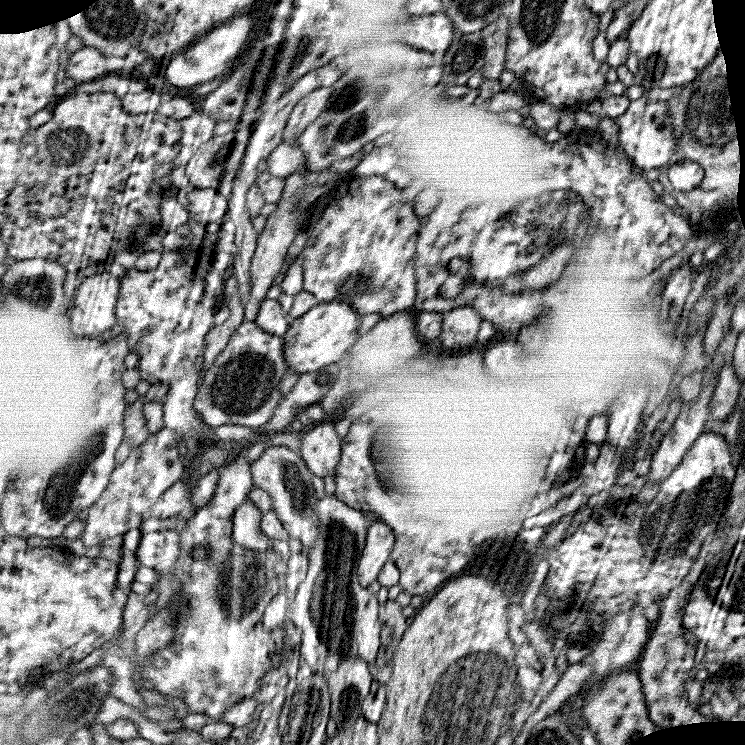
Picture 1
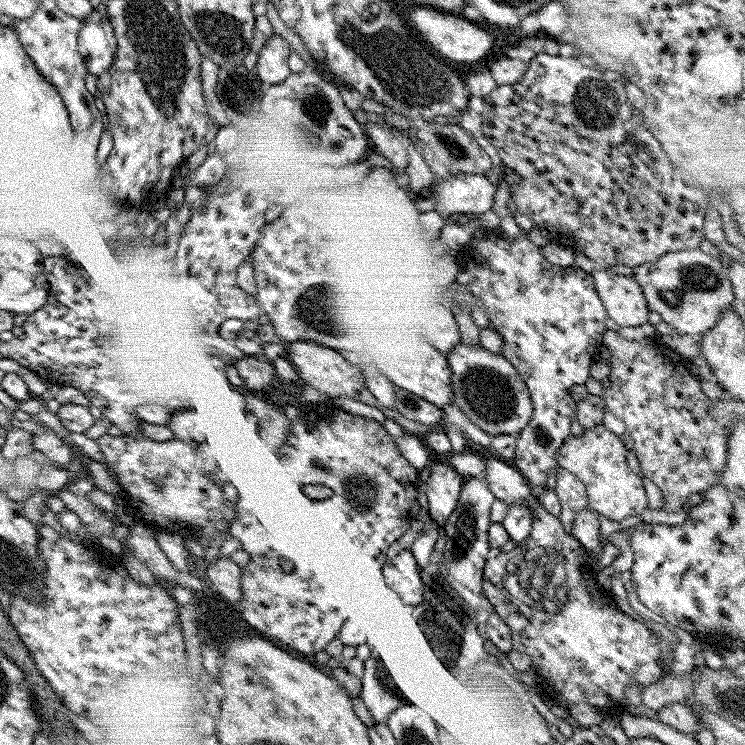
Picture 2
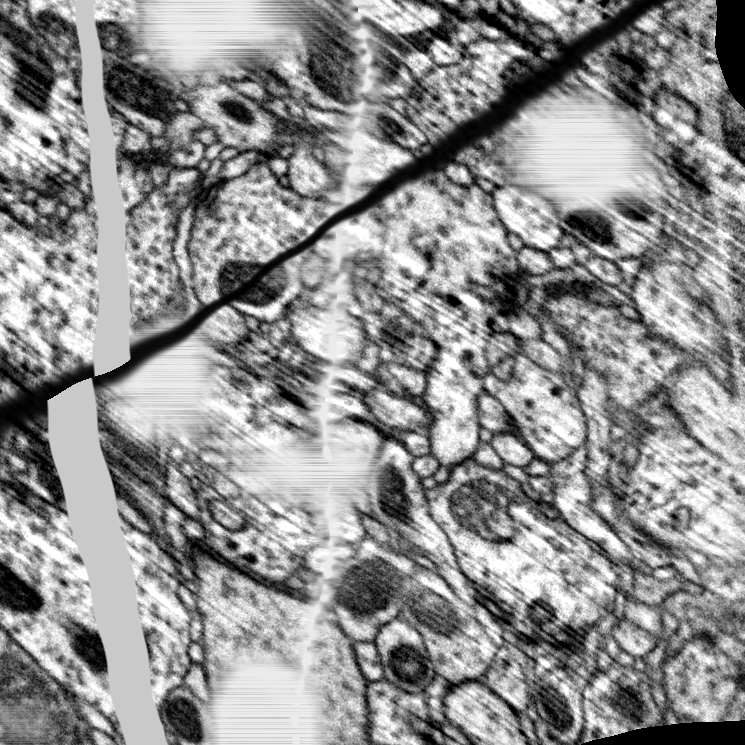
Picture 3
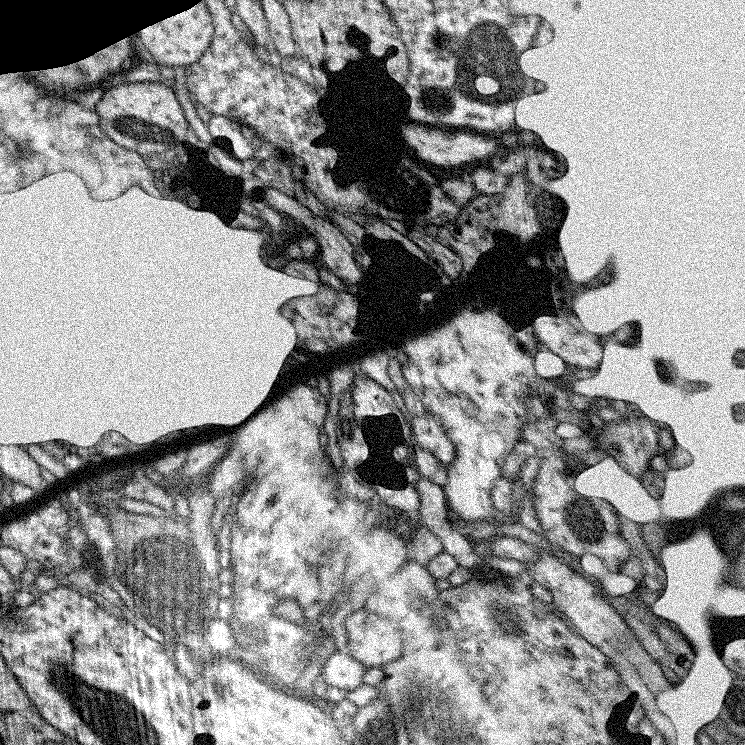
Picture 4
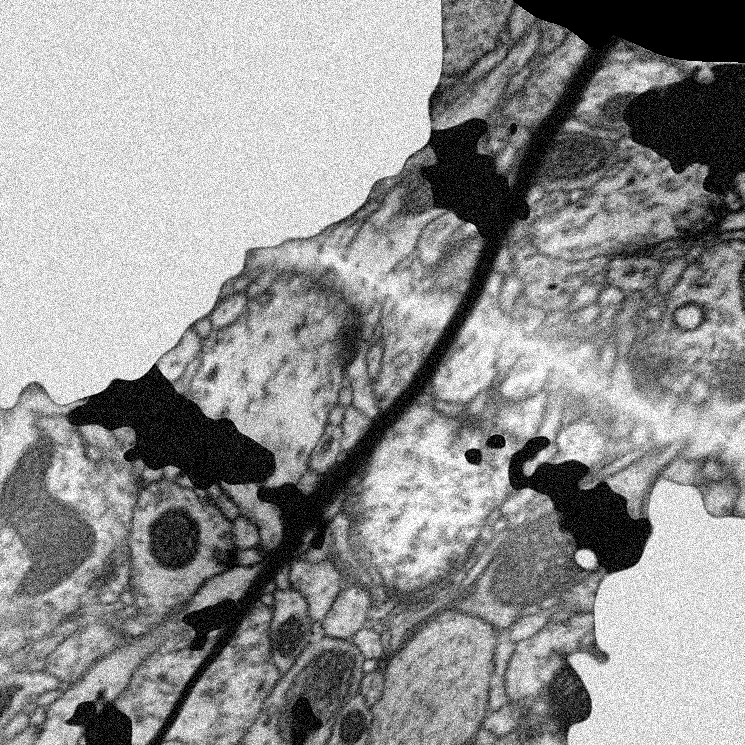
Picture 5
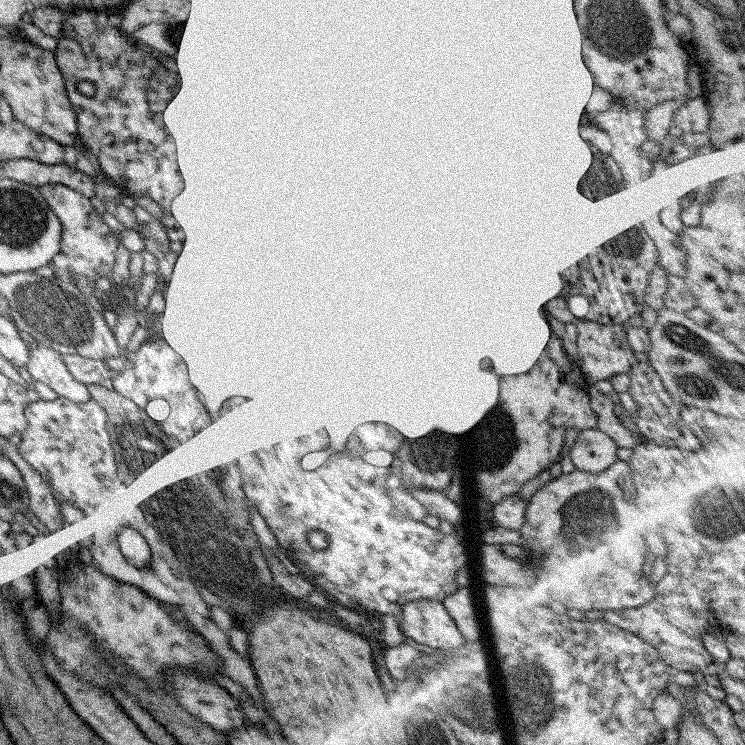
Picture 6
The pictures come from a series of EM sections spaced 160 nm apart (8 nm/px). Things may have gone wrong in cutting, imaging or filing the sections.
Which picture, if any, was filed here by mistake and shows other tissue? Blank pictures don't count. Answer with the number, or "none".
none

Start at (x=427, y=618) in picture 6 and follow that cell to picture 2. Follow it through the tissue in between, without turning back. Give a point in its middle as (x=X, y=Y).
(x=401, y=572)

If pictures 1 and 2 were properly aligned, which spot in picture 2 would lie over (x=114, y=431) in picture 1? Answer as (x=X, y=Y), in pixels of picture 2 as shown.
(x=610, y=413)

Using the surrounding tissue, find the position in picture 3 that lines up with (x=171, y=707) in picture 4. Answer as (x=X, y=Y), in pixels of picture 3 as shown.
(x=163, y=596)

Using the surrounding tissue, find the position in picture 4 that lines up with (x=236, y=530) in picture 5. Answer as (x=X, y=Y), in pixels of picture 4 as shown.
(x=504, y=484)

